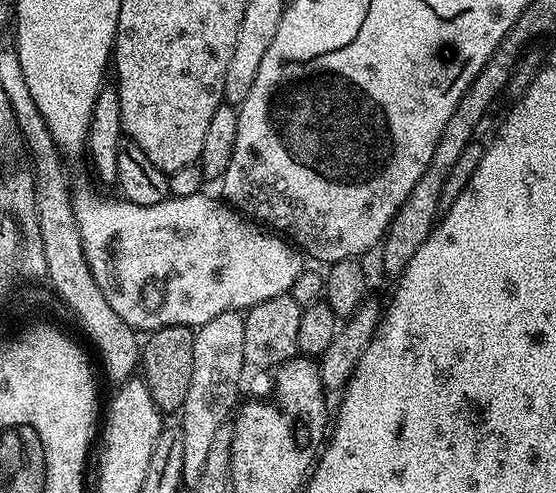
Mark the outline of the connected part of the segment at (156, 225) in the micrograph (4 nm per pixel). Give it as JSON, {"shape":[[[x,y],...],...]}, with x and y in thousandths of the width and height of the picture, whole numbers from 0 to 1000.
{"shape":[[[138,381],[131,389],[129,420],[155,509],[155,533],[162,533],[176,582],[183,582],[183,598],[191,598],[191,615],[198,615],[237,667],[272,671],[308,659],[358,663],[410,629],[444,631],[478,606],[520,592],[550,546],[549,523],[509,479],[469,460],[401,406],[372,400],[371,391],[304,398],[291,412],[250,416],[221,404],[192,408],[165,383]]]}

